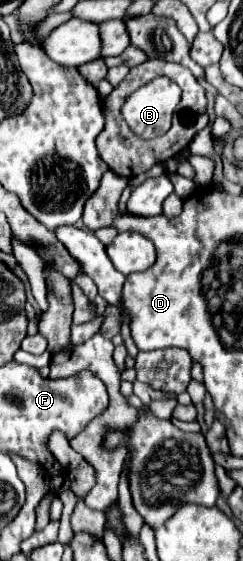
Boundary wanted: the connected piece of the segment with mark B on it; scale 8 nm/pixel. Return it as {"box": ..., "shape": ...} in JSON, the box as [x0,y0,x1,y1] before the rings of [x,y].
{"box":[122,79,180,139],"shape":[[[156,79],[128,95],[122,117],[138,137],[154,139],[170,129],[178,101],[180,87],[168,79]]]}

